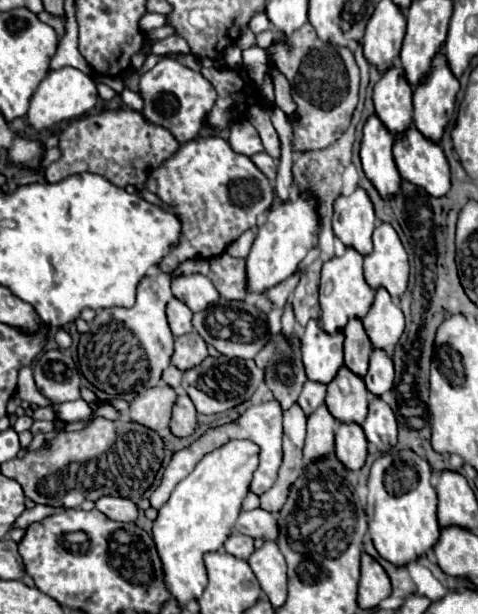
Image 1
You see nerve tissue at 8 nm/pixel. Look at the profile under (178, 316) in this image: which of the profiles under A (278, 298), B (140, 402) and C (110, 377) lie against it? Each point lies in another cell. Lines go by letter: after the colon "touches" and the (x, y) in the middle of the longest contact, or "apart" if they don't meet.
A: apart
B: apart
C: touches (167, 317)

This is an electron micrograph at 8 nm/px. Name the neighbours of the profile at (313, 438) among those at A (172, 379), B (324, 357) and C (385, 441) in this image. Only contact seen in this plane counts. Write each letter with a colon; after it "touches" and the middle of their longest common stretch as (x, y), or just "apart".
A: apart
B: apart
C: apart

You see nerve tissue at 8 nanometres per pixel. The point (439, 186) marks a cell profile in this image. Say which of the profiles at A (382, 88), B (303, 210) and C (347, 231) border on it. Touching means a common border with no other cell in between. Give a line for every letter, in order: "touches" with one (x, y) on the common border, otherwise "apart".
A: touches (403, 131)
B: apart
C: apart

